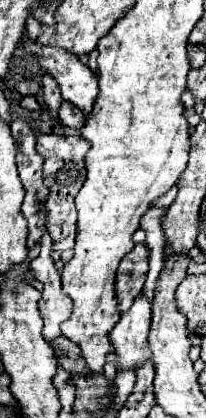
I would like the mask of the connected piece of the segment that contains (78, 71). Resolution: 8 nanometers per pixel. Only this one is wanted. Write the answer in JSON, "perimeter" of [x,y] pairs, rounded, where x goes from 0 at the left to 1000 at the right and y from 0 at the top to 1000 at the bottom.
{"perimeter":[[[126,77],[107,86],[107,105],[136,124],[175,129],[204,167],[243,172],[243,182],[291,201],[301,234],[369,249],[417,278],[437,278],[476,234],[466,177],[330,120],[282,110],[204,110],[146,96]]]}

